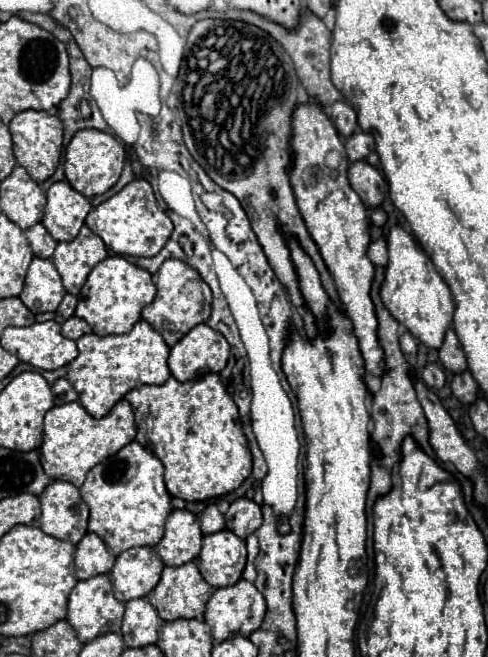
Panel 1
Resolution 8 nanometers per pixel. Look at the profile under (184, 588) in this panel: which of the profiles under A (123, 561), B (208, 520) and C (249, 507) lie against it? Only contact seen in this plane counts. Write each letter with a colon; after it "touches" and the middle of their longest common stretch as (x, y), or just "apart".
A: touches (157, 583)
B: apart
C: apart

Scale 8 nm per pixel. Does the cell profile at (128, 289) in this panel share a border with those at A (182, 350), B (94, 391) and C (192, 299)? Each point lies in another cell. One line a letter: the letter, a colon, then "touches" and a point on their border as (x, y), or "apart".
A: apart
B: touches (115, 333)
C: touches (153, 299)

